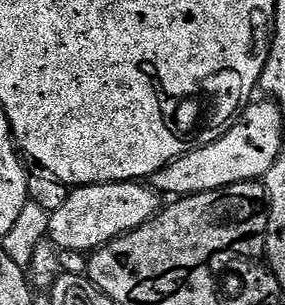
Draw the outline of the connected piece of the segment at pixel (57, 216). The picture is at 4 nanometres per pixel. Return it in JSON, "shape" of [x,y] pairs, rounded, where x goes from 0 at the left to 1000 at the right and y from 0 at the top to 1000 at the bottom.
{"shape":[[[379,597],[344,610],[274,610],[246,620],[235,656],[172,705],[168,790],[204,823],[298,820],[323,826],[389,787],[453,767],[568,685],[572,649],[533,607],[474,597]]]}

